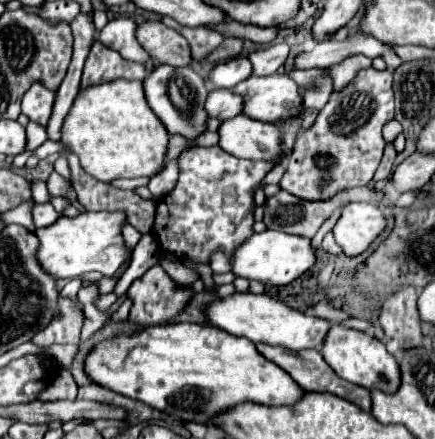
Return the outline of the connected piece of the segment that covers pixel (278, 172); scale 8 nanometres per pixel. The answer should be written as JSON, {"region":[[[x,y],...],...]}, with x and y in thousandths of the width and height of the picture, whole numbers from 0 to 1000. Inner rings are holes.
{"region":[[[648,374],[632,376],[630,383],[611,399],[609,415],[611,417],[600,417],[584,428],[584,440],[605,421],[614,419],[639,419],[653,399],[655,392],[655,380]]]}

